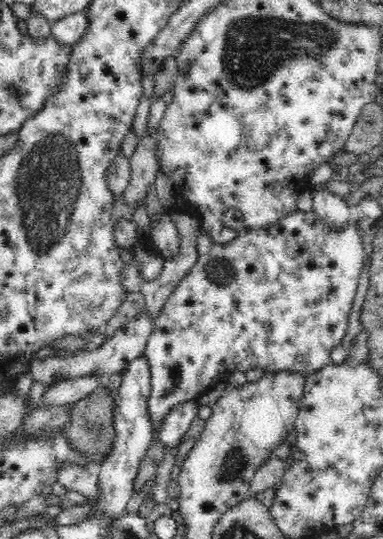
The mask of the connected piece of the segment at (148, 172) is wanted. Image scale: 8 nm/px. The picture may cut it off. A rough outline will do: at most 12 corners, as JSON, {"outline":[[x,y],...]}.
{"outline":[[140,136],[129,158],[129,206],[145,204],[160,163],[156,137]]}

